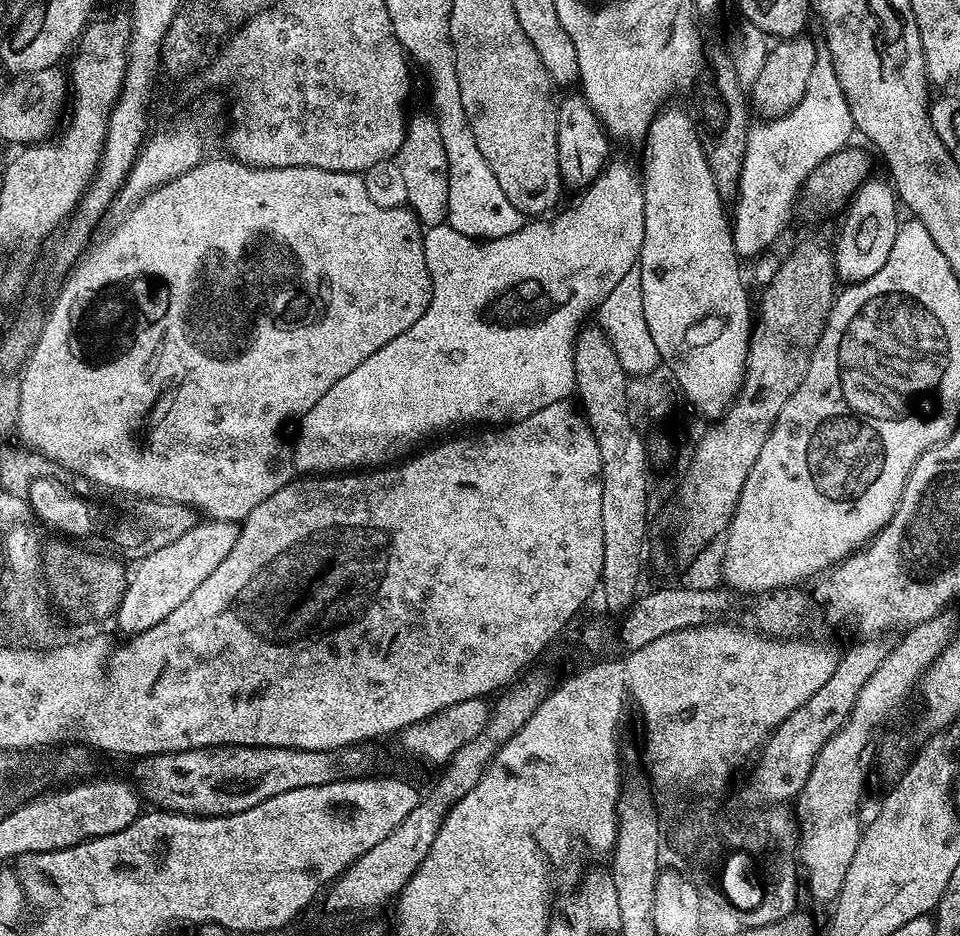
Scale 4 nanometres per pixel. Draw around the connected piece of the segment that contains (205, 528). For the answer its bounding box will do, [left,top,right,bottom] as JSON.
[114,519,239,635]

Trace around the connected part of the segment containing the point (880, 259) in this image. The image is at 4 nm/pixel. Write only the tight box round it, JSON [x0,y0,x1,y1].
[834,178,898,282]

